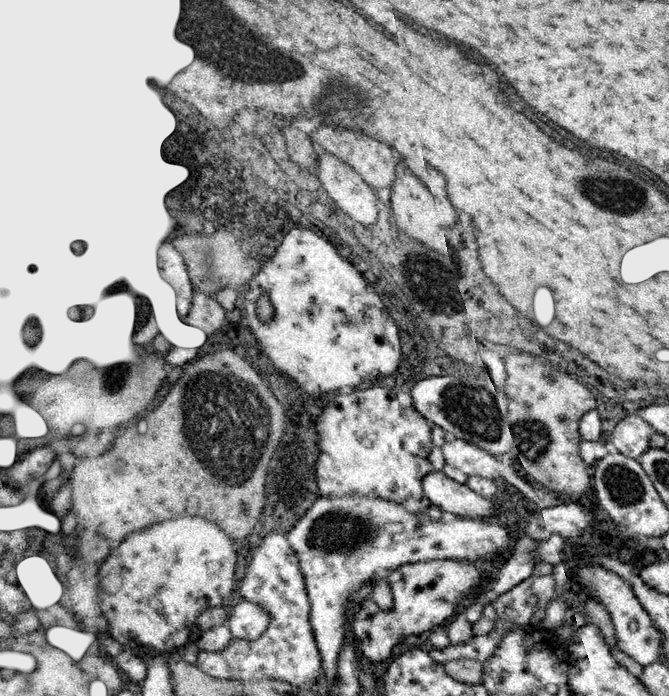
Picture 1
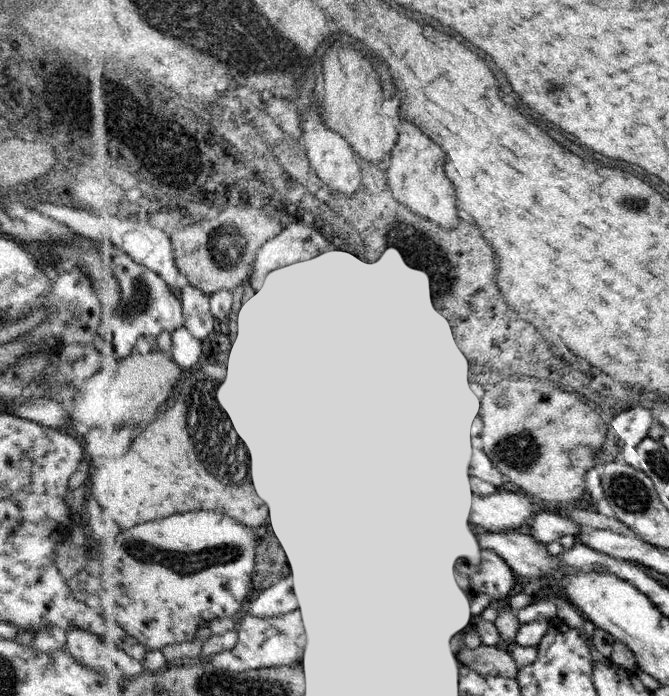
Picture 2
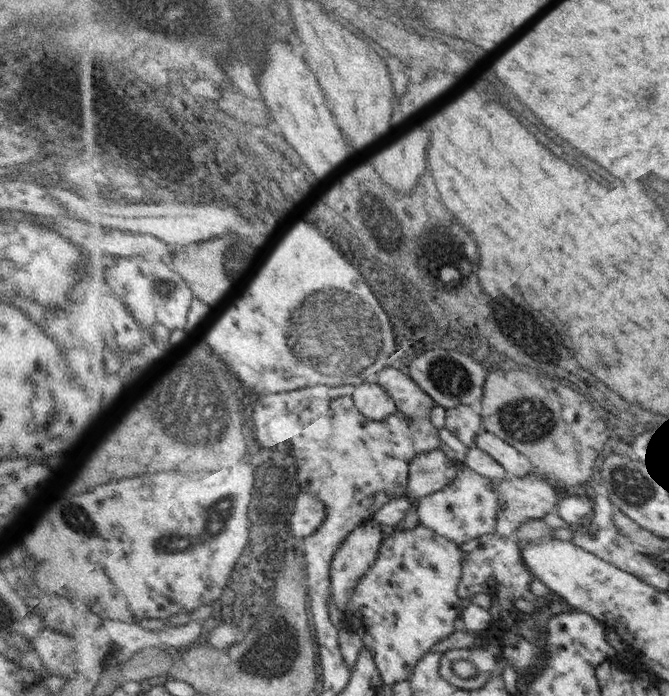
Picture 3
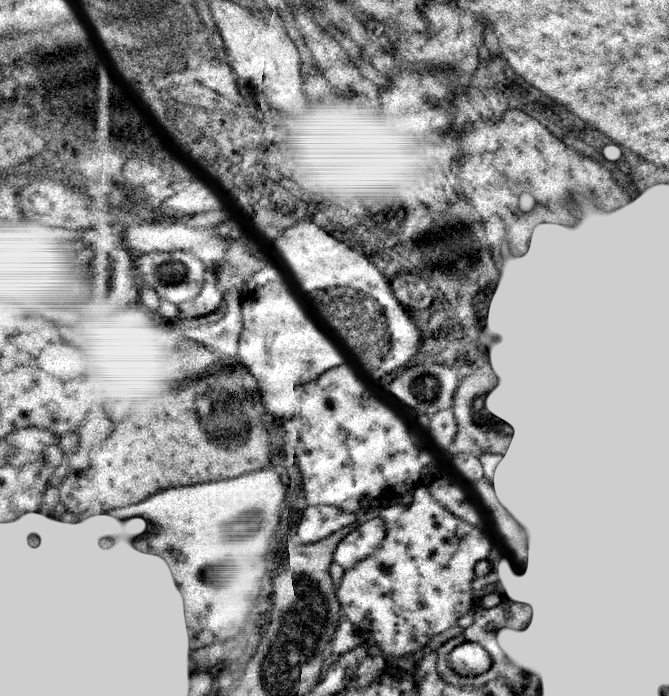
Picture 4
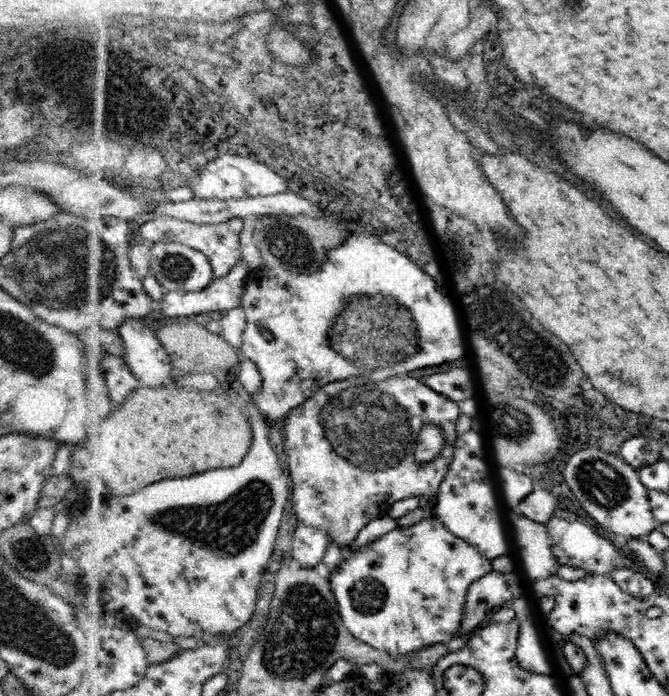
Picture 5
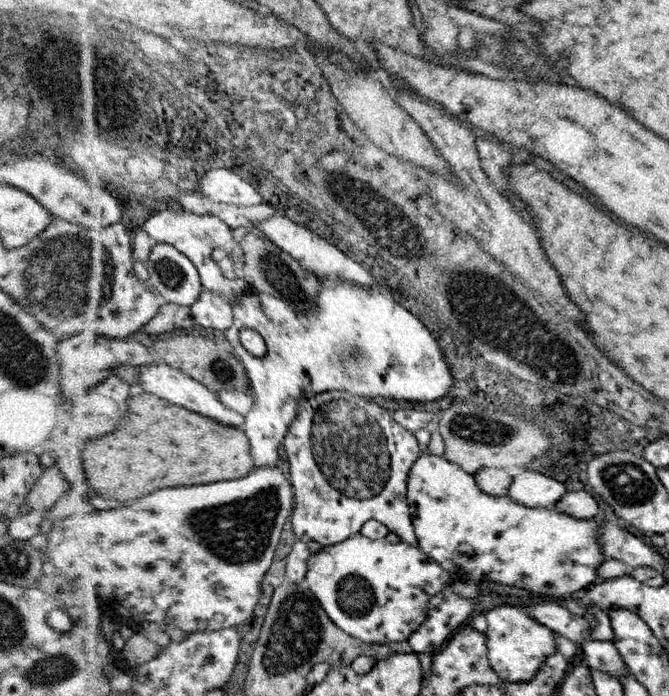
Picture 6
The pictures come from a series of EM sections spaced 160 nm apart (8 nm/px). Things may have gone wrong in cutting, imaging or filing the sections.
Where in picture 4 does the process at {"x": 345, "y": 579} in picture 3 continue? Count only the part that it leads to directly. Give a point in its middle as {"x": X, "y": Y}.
{"x": 367, "y": 535}

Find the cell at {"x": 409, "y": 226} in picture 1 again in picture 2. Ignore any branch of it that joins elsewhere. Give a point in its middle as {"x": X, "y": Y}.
{"x": 415, "y": 171}

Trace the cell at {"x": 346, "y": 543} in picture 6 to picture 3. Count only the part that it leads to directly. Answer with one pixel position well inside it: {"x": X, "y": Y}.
{"x": 407, "y": 603}

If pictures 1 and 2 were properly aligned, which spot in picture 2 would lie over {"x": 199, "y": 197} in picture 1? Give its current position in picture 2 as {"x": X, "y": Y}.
{"x": 202, "y": 193}

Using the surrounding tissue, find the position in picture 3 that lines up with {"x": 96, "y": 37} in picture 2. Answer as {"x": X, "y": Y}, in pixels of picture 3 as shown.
{"x": 85, "y": 35}

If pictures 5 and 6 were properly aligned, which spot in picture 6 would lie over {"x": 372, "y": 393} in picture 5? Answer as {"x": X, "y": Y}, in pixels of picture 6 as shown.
{"x": 356, "y": 420}

